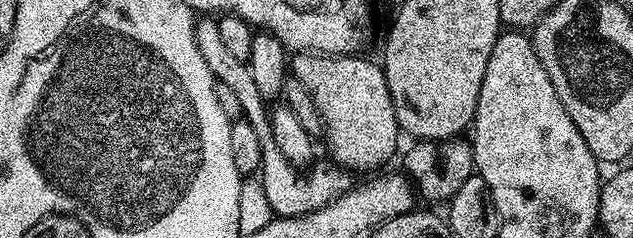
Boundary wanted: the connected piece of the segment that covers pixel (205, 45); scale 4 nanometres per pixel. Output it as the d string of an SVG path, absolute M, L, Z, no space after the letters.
M212 17L201 18L195 24L194 34L197 47L199 47L204 61L208 64L209 70L215 75L215 80L236 93L243 118L252 127L260 141L260 151L262 152L260 176L264 183L264 195L268 195L268 203L274 214L280 217L303 217L305 213L315 213L317 209L332 203L342 193L348 192L352 187L349 172L339 171L330 163L325 163L326 165L315 164L309 170L311 173L307 177L301 177L298 174L301 172L282 154L280 147L276 147L276 139L273 138L269 119L270 113L268 107L265 107L267 104L260 95L259 88L253 82L250 66L229 54L224 43L221 42L217 20Z

